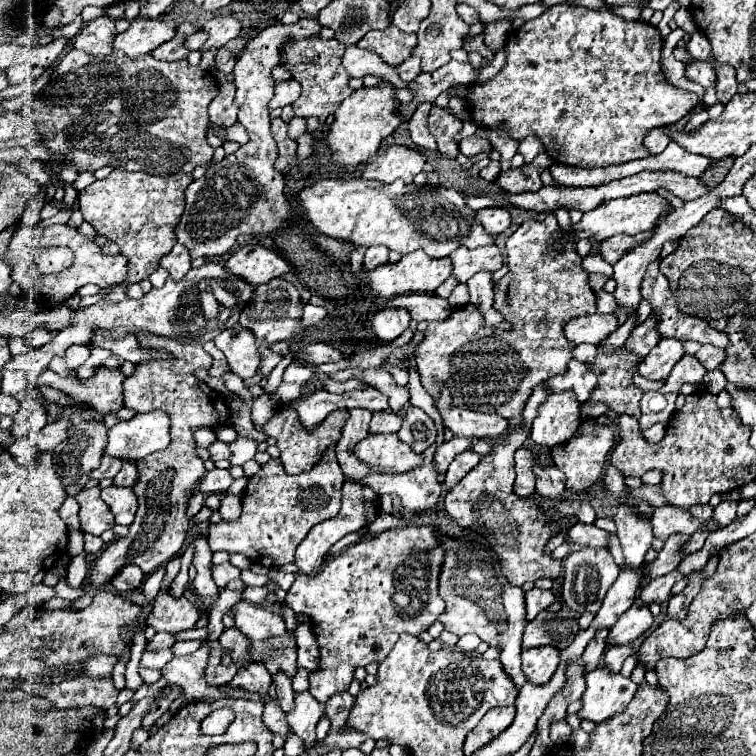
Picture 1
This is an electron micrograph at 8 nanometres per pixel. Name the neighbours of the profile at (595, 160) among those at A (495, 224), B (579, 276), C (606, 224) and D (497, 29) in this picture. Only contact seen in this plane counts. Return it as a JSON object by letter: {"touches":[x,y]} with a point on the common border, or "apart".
{"A":"apart","B":"apart","C":"apart","D":{"touches":[506,38]}}

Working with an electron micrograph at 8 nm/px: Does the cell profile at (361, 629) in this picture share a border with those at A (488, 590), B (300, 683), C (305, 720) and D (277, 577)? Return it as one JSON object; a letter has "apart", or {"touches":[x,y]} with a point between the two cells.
{"A":{"touches":[438,577]},"B":{"touches":[307,680]},"C":{"touches":[315,697]},"D":{"touches":[292,583]}}

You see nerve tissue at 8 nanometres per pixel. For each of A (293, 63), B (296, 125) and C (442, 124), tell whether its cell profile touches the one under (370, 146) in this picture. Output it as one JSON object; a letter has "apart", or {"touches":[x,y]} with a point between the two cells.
{"A":{"touches":[341,102]},"B":"apart","C":"apart"}

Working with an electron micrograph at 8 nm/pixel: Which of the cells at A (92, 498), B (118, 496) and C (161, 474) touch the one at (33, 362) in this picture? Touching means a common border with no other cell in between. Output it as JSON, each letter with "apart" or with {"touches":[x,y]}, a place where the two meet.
{"A":"apart","B":"apart","C":{"touches":[167,336]}}

